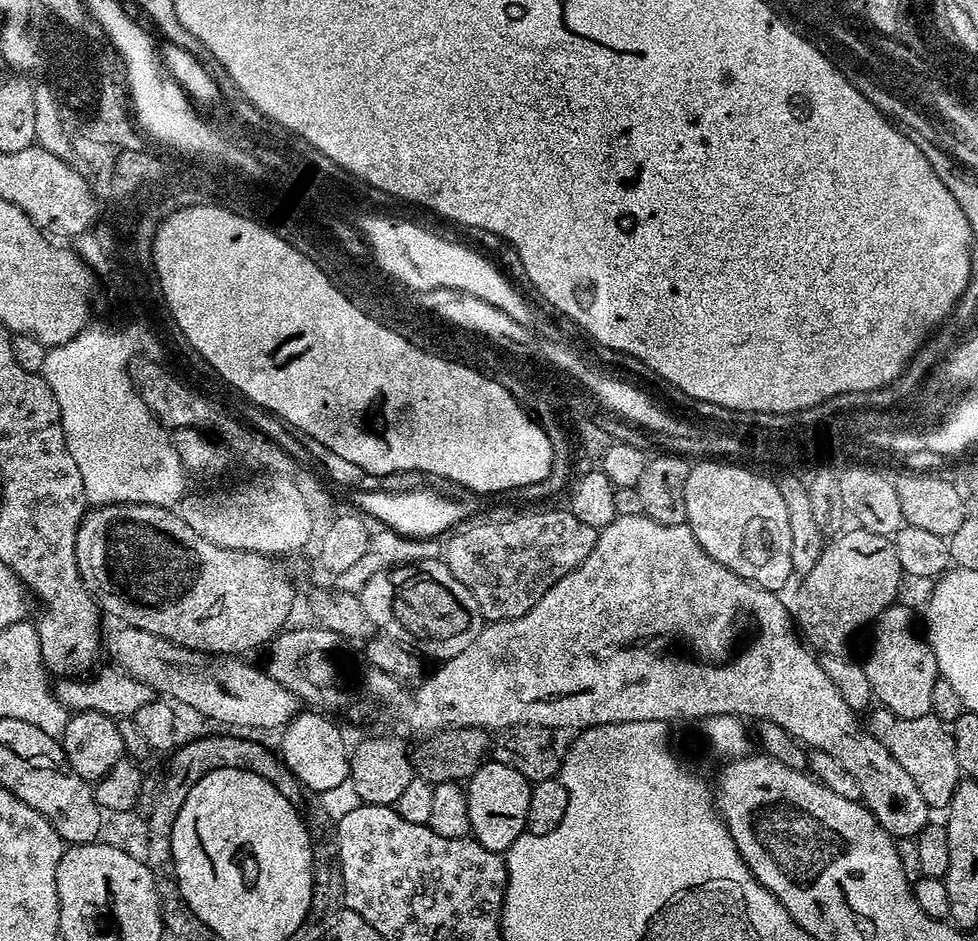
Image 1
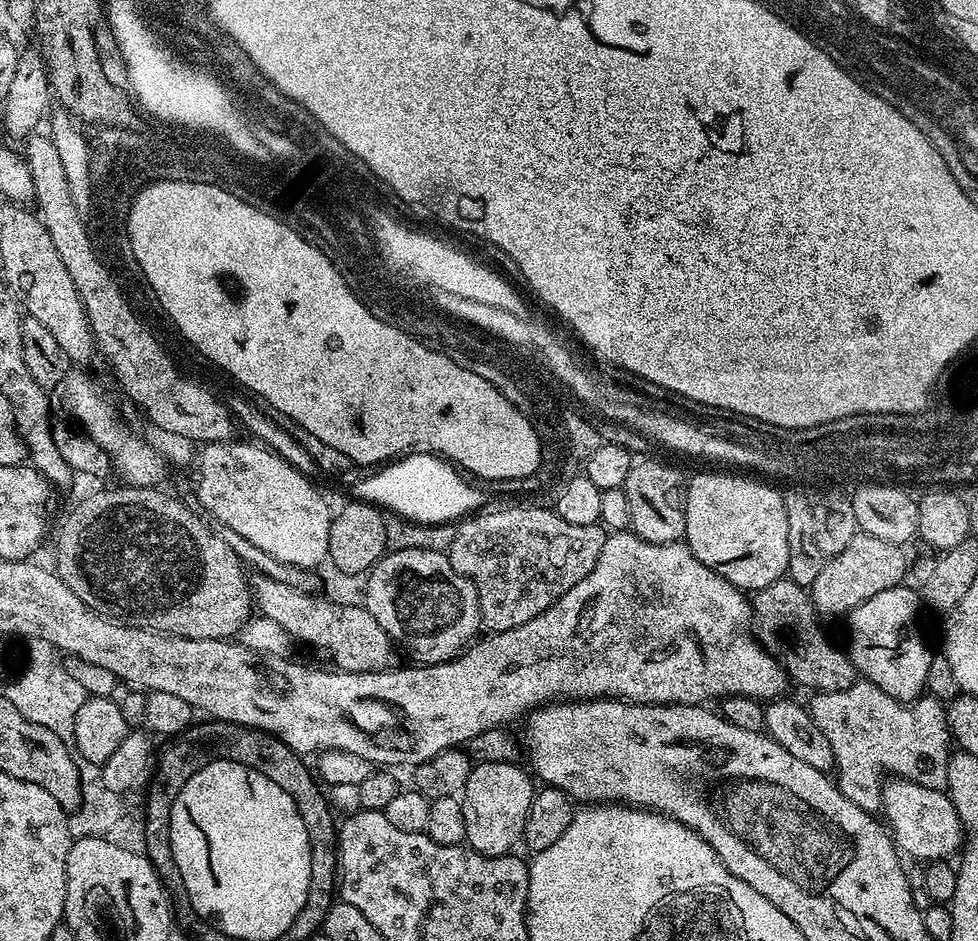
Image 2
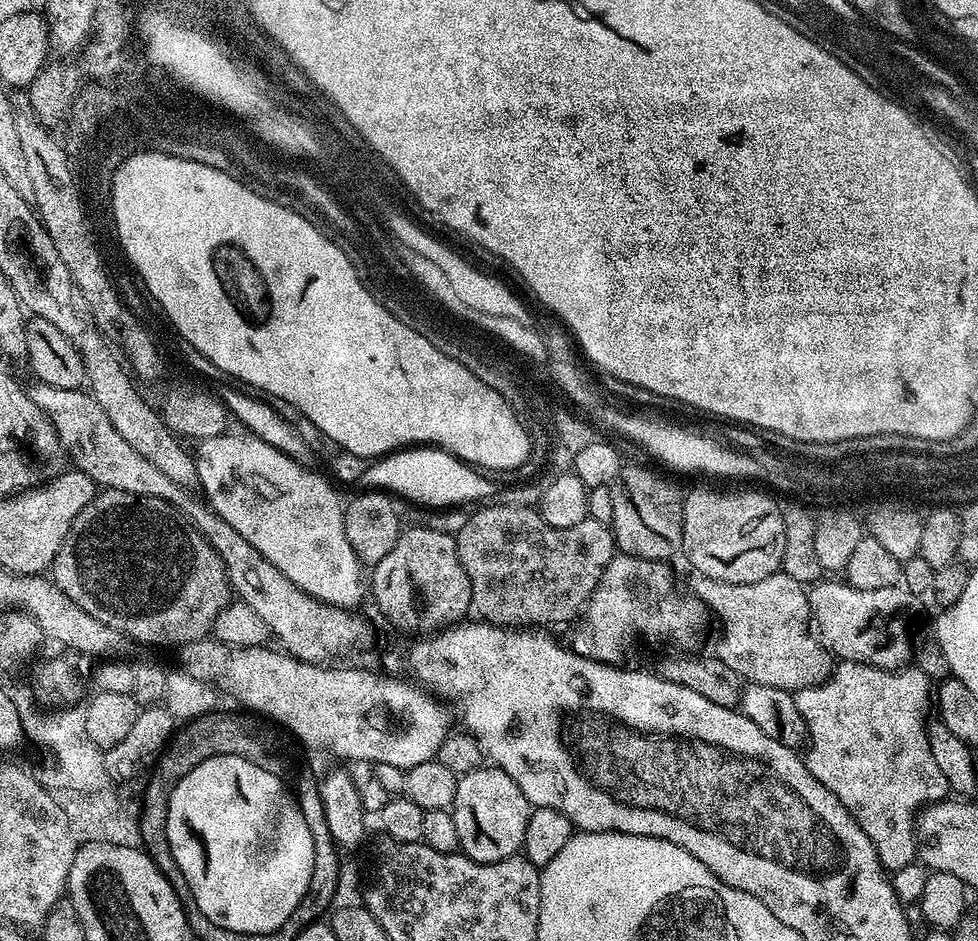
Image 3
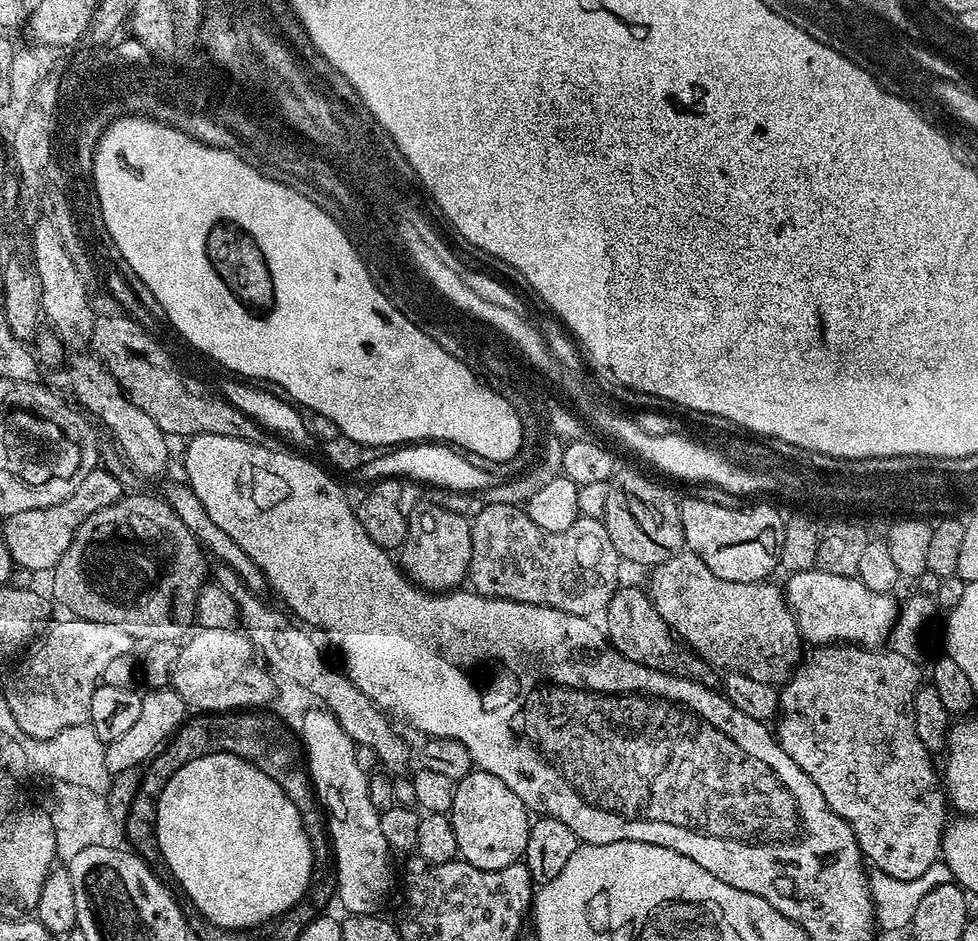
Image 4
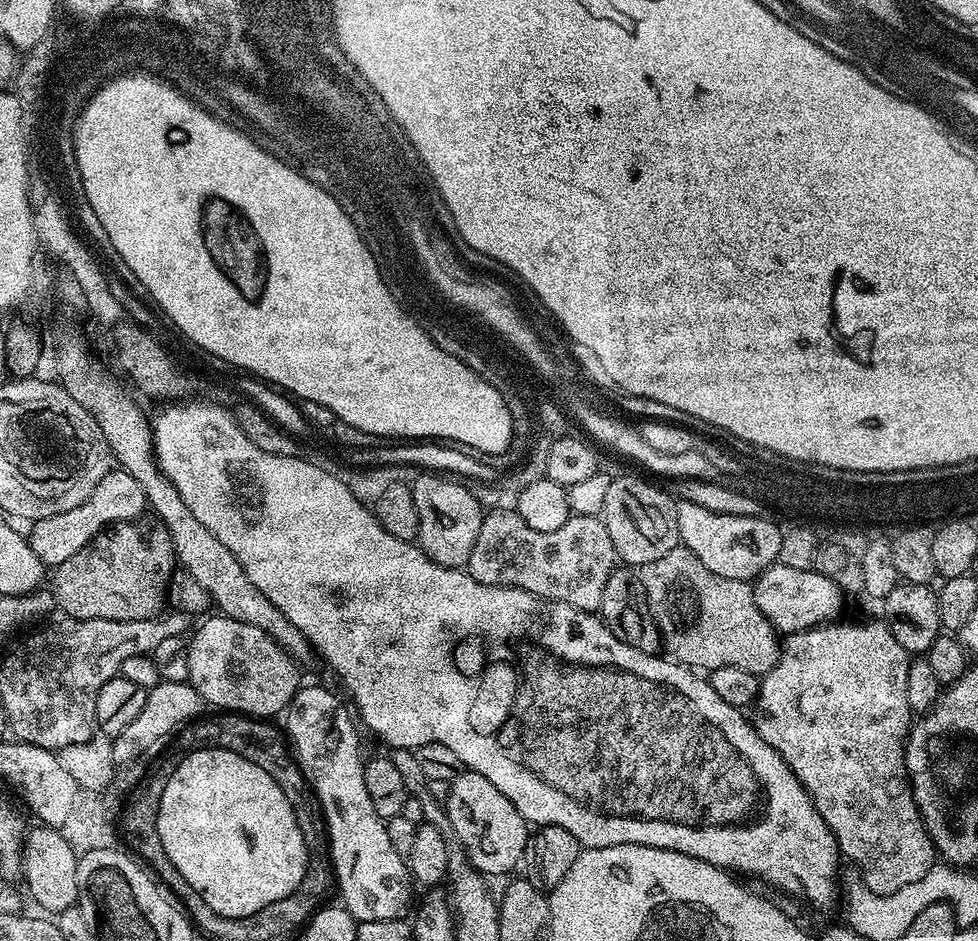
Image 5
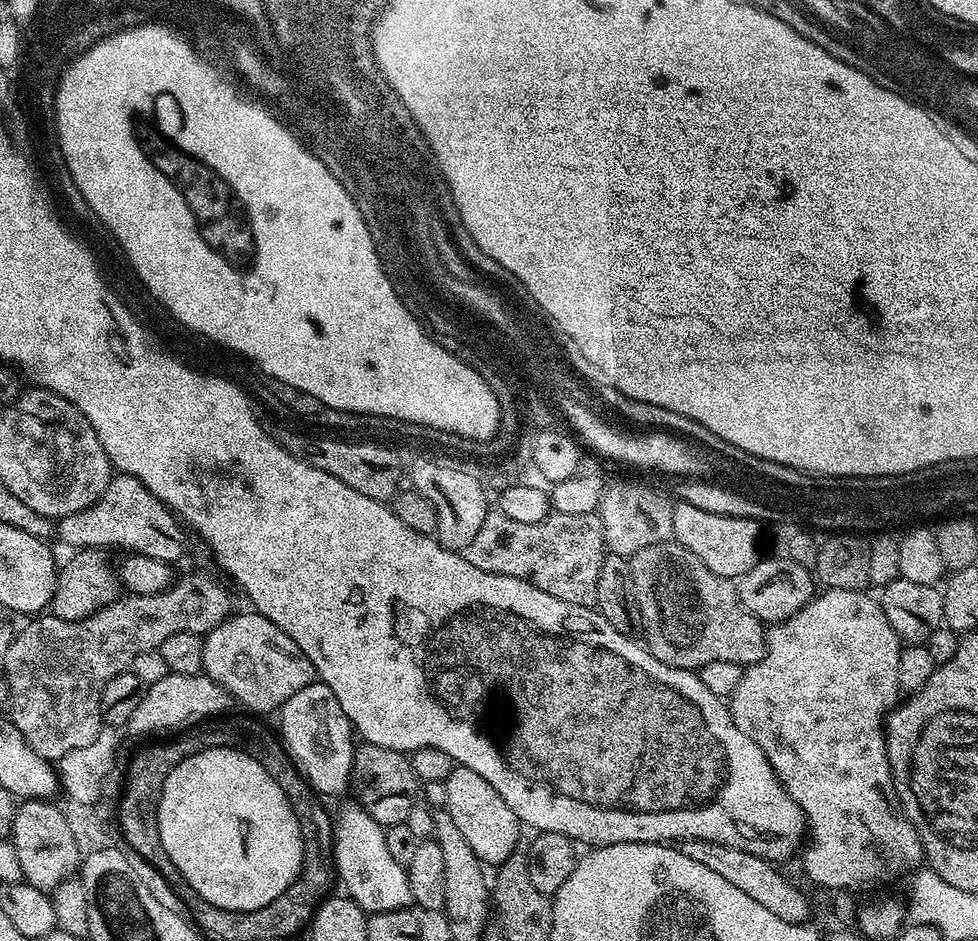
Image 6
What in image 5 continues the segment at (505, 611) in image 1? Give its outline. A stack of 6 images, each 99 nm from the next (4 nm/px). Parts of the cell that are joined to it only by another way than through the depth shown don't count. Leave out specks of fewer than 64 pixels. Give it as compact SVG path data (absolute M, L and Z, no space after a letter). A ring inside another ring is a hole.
M511 507L489 511L478 530L478 539L474 541L474 550L466 571L478 582L486 586L506 586L521 588L541 600L562 602L574 606L583 612L595 613L602 602L602 590L606 590L606 578L610 578L612 569L617 567L618 557L614 542L610 542L610 530L606 530L600 516L569 516L558 530L530 530L526 522Z

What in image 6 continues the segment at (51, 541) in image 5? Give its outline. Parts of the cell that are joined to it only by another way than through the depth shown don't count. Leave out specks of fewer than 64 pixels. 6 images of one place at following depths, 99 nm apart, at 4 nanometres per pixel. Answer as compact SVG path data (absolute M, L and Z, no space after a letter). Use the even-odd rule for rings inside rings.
M123 474L113 475L112 481L109 482L108 488L102 495L95 500L92 505L89 506L86 510L78 510L74 514L69 516L59 517L58 520L58 536L60 532L60 540L64 544L69 544L72 547L72 550L113 550L112 548L128 548L124 550L131 550L135 555L138 556L149 556L155 560L161 560L170 565L175 565L176 560L180 560L184 556L184 551L188 548L188 540L184 537L184 532L186 533L185 527L181 524L181 521L178 519L176 513L170 511L166 505L160 501L160 499L154 494L150 494L150 490L146 490L146 486L142 486L142 482L136 476L126 476Z

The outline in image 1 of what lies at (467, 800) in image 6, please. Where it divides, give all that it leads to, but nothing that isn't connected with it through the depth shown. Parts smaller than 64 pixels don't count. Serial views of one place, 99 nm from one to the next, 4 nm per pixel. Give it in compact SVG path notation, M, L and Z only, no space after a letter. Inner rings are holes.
M489 759L480 765L474 775L468 777L466 791L470 806L471 835L479 844L486 846L486 850L507 853L509 846L527 829L526 810L530 810L532 784L525 776L518 774L514 766Z

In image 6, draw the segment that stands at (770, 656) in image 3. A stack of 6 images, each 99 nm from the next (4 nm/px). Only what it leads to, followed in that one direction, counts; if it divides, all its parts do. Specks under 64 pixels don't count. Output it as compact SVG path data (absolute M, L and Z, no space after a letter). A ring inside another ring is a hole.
M665 542L655 544L654 546L646 546L646 550L638 550L630 557L628 561L630 566L630 578L632 579L632 596L636 599L636 605L640 611L638 624L644 627L644 636L642 635L643 643L648 649L648 653L654 658L658 658L658 662L662 662L666 666L674 666L675 668L686 668L689 670L699 670L706 666L708 662L734 662L747 666L757 664L764 657L766 650L766 635L765 625L754 614L750 614L745 608L740 605L740 595L736 592L736 585L727 576L719 576L714 574L714 570L710 570L710 566L706 566L706 562L702 562L702 558L698 558L698 554L690 554L690 550L686 550L686 546L675 542Z

